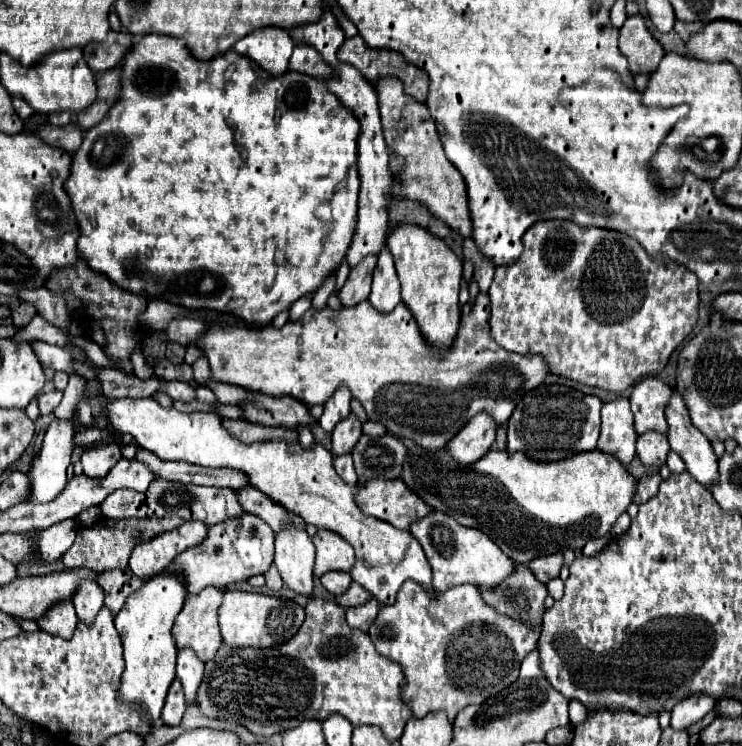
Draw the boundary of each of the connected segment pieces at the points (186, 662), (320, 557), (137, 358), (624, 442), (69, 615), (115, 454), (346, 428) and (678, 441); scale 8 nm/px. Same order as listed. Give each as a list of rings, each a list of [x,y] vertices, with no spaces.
[[[181,648],[179,650],[179,658],[177,658],[177,676],[183,682],[183,690],[185,690],[185,698],[187,702],[195,702],[195,692],[201,684],[203,678],[203,662],[197,658],[195,652],[191,652],[189,648]]]
[[[317,530],[317,534],[313,536],[313,544],[315,544],[315,568],[313,568],[315,576],[323,576],[325,572],[331,570],[341,572],[351,570],[355,554],[345,538],[339,538],[339,534],[331,530]]]
[[[136,349],[131,355],[131,362],[134,369],[134,375],[142,380],[147,380],[153,375],[153,368],[146,367],[147,364],[139,349]]]
[[[615,398],[601,410],[601,436],[597,448],[613,454],[623,466],[635,458],[637,432],[633,426],[633,414],[627,398]]]
[[[57,602],[55,608],[49,610],[49,614],[43,614],[43,618],[37,618],[37,624],[41,630],[61,638],[71,638],[77,622],[79,620],[77,620],[73,602]]]
[[[111,440],[109,444],[97,444],[93,448],[87,448],[81,456],[83,474],[89,478],[103,478],[103,474],[109,474],[111,466],[115,466],[119,458],[121,450],[115,440]]]
[[[351,412],[343,422],[339,422],[333,430],[333,454],[349,454],[355,446],[355,442],[361,436],[361,420]]]
[[[673,388],[671,402],[667,406],[667,424],[669,424],[669,444],[671,450],[675,450],[685,466],[687,472],[701,484],[701,486],[711,486],[717,482],[717,456],[711,450],[711,444],[699,430],[695,430],[687,406],[683,402],[683,396]]]

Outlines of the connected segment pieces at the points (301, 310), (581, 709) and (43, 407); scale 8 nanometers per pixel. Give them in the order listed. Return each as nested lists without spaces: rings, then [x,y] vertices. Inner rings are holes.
[[[309,294],[307,298],[299,298],[299,300],[291,306],[291,320],[301,318],[301,316],[311,308],[311,300],[313,300],[313,294]]]
[[[571,700],[569,716],[571,716],[571,724],[575,726],[575,724],[579,724],[579,722],[583,722],[587,718],[587,708],[579,700]]]
[[[59,390],[41,394],[41,396],[39,396],[39,410],[41,410],[41,414],[43,414],[43,416],[45,416],[45,414],[51,414],[51,412],[59,406],[61,398],[63,398],[63,392],[59,392]]]

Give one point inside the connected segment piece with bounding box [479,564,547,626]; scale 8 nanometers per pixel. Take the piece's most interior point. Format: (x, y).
(521, 596)

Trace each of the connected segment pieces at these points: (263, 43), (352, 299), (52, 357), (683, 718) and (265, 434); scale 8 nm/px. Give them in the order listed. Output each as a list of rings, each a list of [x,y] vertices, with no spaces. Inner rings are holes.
[[[273,26],[255,30],[233,46],[237,54],[251,58],[257,66],[263,66],[263,70],[275,76],[287,72],[287,64],[293,48],[295,44],[291,42],[289,32]]]
[[[371,254],[367,258],[363,258],[363,262],[359,262],[359,266],[351,268],[343,290],[339,292],[343,306],[355,306],[355,304],[367,300],[369,290],[371,290],[371,274],[375,270],[375,264],[377,264],[377,256]]]
[[[31,342],[31,346],[33,346],[33,350],[35,350],[35,354],[37,354],[37,358],[39,358],[39,362],[43,364],[43,366],[49,366],[49,368],[53,368],[53,370],[61,370],[61,372],[65,372],[65,374],[75,374],[75,368],[73,368],[73,364],[75,364],[75,358],[65,350],[65,348],[59,348],[59,346],[51,346],[51,344],[47,344],[47,342]]]
[[[695,694],[695,698],[685,698],[683,702],[675,704],[671,726],[677,730],[689,728],[693,722],[701,720],[709,710],[713,710],[715,698],[707,698],[707,694]]]
[[[223,420],[223,426],[237,436],[239,440],[243,440],[245,444],[253,444],[253,442],[263,442],[263,440],[287,440],[287,442],[295,442],[297,440],[297,432],[295,430],[287,430],[283,426],[259,426],[253,422],[245,422],[245,420]]]

